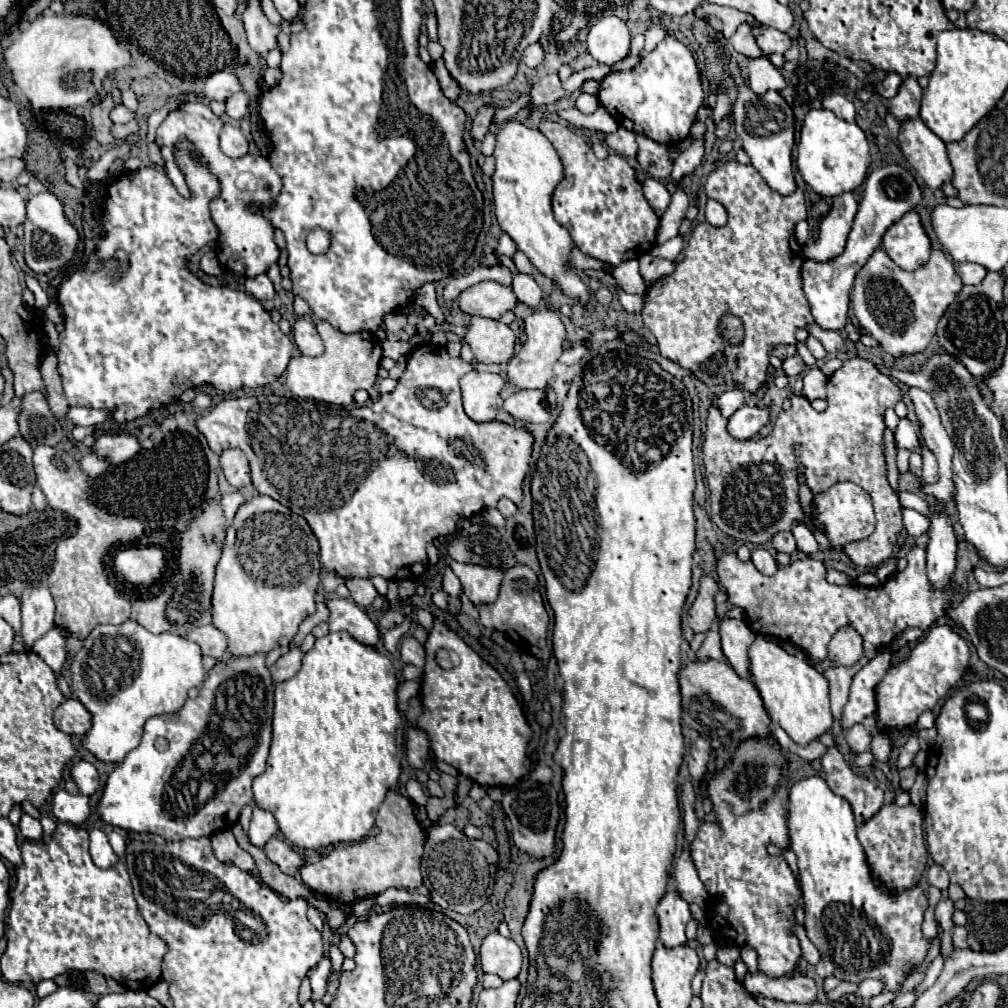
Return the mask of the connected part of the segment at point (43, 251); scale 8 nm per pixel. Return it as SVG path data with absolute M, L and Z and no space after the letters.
M40 192L28 198L24 220L24 258L32 272L50 274L64 270L76 254L78 232L64 218L62 202L52 192Z

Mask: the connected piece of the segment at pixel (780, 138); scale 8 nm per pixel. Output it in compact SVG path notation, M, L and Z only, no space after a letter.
M728 62L728 72L738 84L738 96L732 104L732 120L736 132L742 140L746 154L750 156L752 166L760 172L764 182L782 196L790 196L796 190L794 170L792 170L792 146L794 146L794 114L790 106L778 92L766 92L764 96L754 96L746 86L746 80L738 74L736 62Z

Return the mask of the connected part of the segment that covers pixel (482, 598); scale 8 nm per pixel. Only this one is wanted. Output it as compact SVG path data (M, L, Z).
M450 562L450 568L460 578L462 590L474 604L488 604L496 600L502 582L500 568L484 568L478 564L460 564L460 562Z

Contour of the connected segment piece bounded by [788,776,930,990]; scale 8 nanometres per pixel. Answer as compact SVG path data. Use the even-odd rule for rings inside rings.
M806 776L790 784L788 790L788 834L790 850L798 858L802 898L804 898L804 928L810 942L820 950L818 974L822 978L836 976L840 980L860 984L866 978L880 978L884 990L898 990L904 982L904 964L912 962L914 968L924 960L930 944L922 936L922 918L928 908L928 900L920 888L906 890L902 894L886 894L872 878L864 858L864 850L856 838L856 822L848 800L836 796L824 778Z

